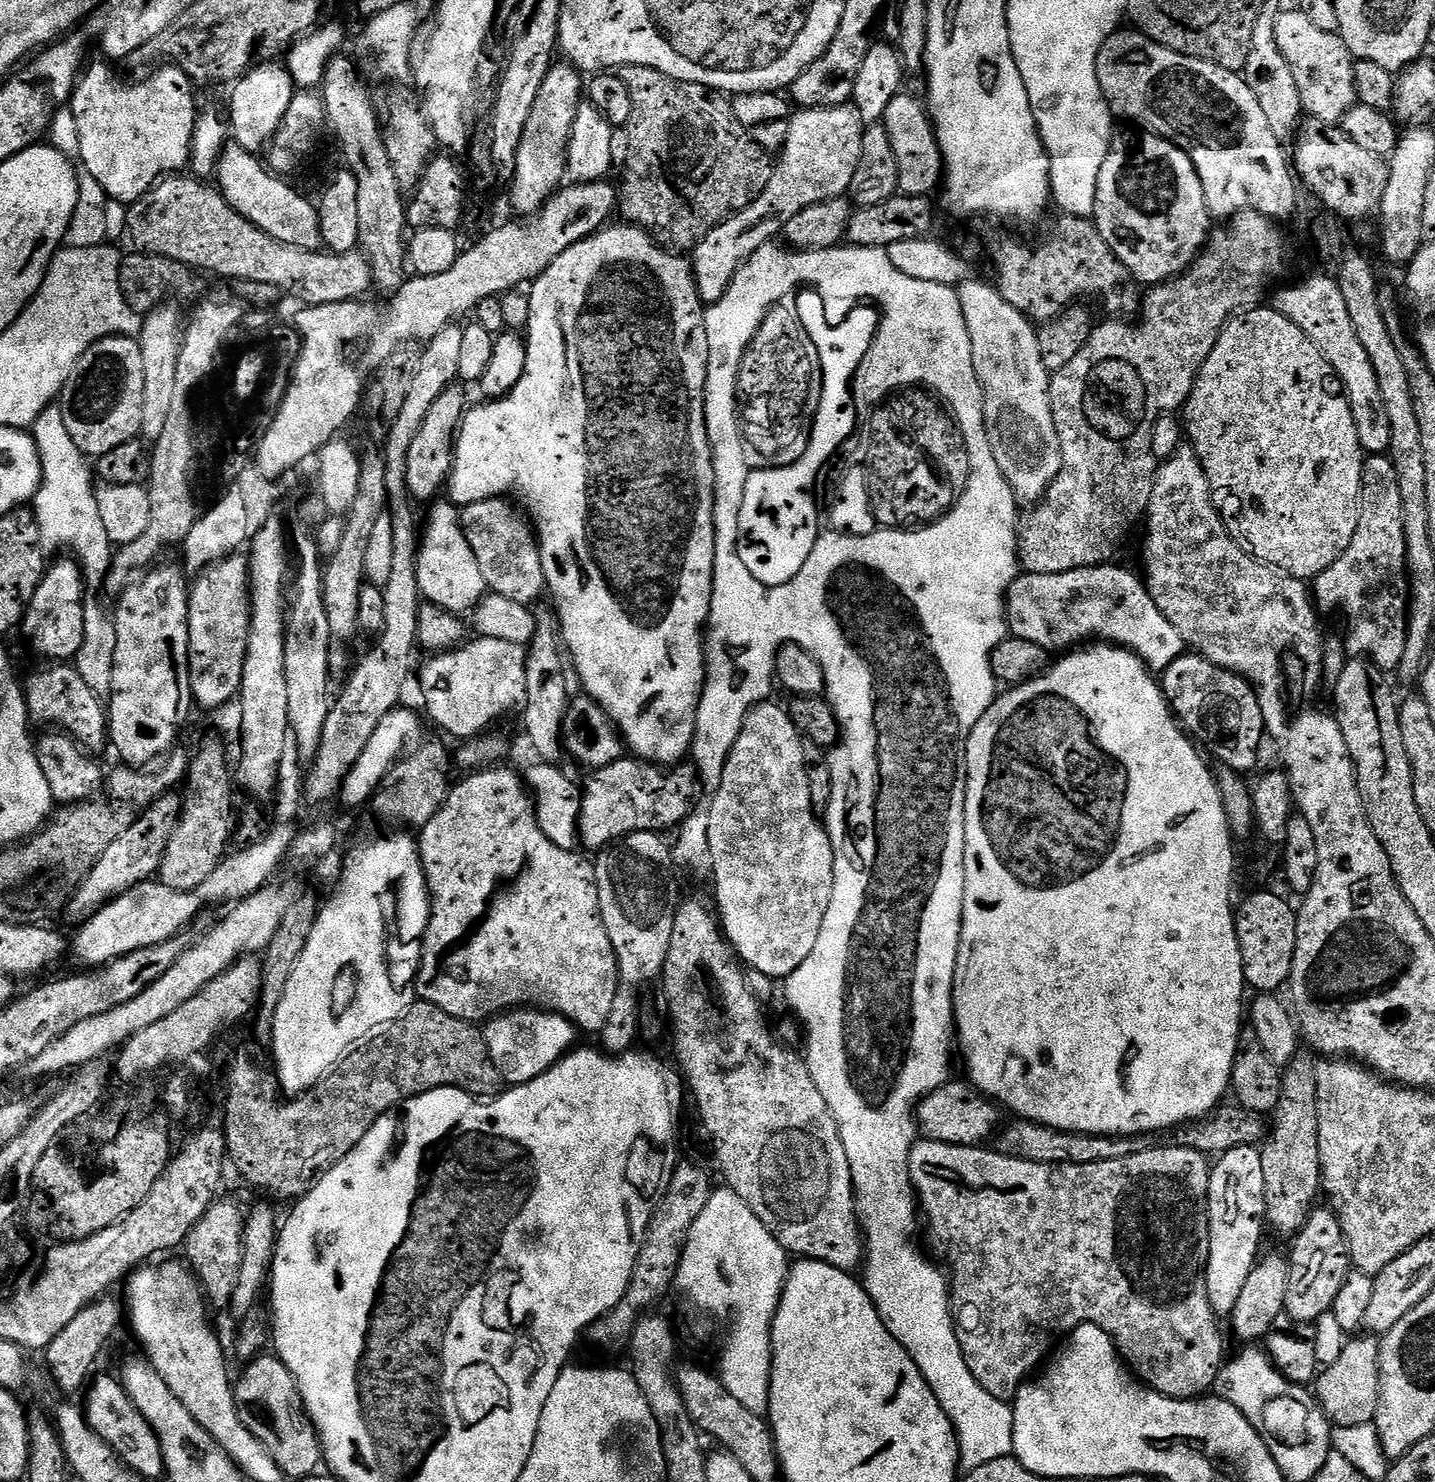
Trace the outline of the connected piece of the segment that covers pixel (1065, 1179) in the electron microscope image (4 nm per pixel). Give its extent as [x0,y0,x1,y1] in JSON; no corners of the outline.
[908,1138,1226,1402]

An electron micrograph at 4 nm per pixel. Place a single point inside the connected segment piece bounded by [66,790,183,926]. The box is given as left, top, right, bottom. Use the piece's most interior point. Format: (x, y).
(135, 858)

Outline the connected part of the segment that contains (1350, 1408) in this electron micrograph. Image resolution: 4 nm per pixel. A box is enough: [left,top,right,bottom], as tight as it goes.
[1314,1334,1380,1427]

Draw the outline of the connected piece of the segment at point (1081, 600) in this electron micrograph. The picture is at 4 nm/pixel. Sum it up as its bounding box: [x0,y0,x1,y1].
[1006,562,1185,670]

